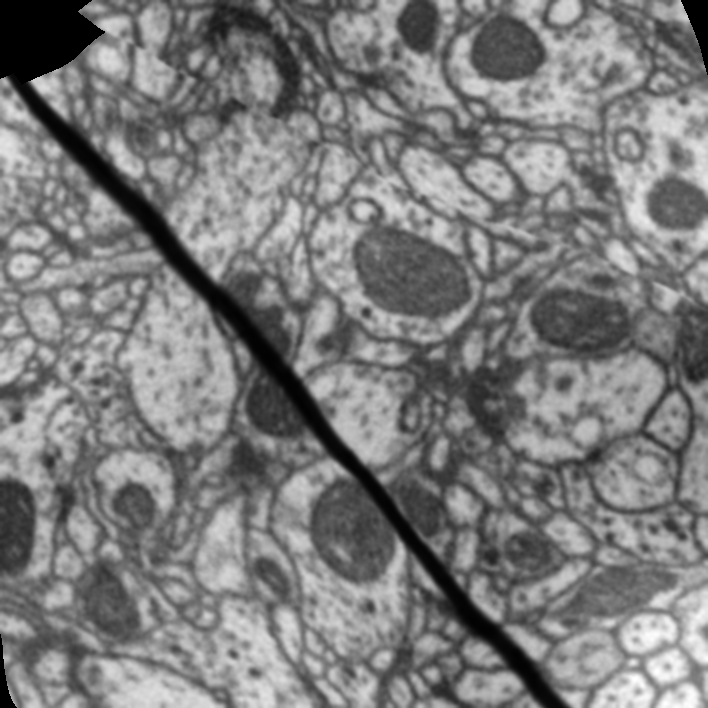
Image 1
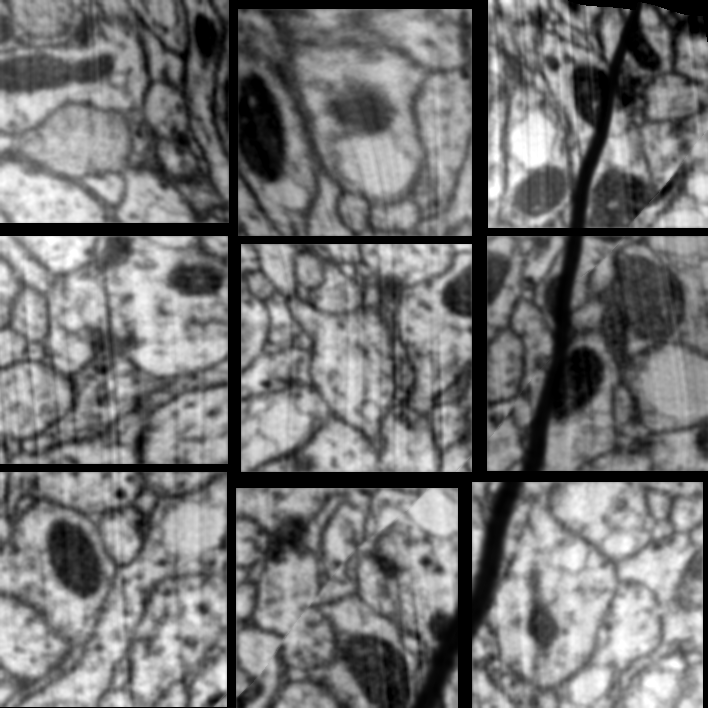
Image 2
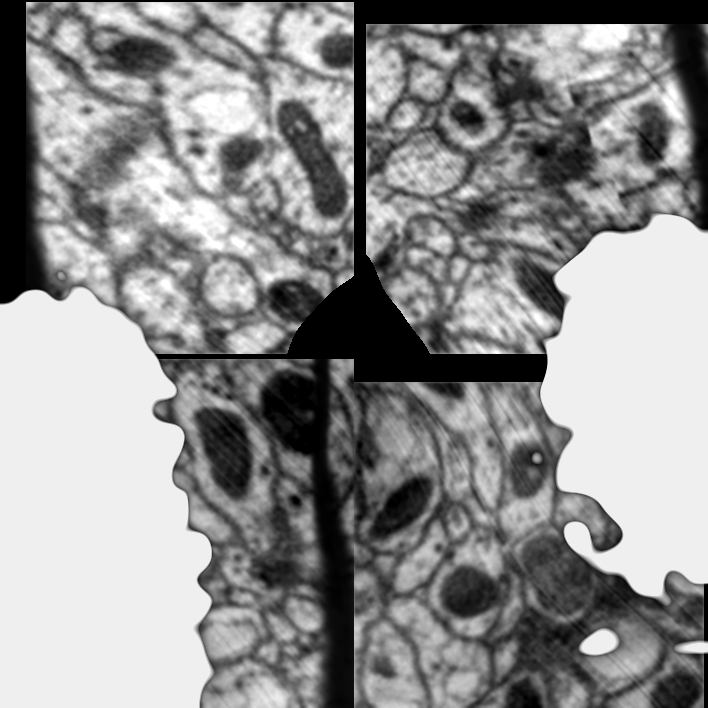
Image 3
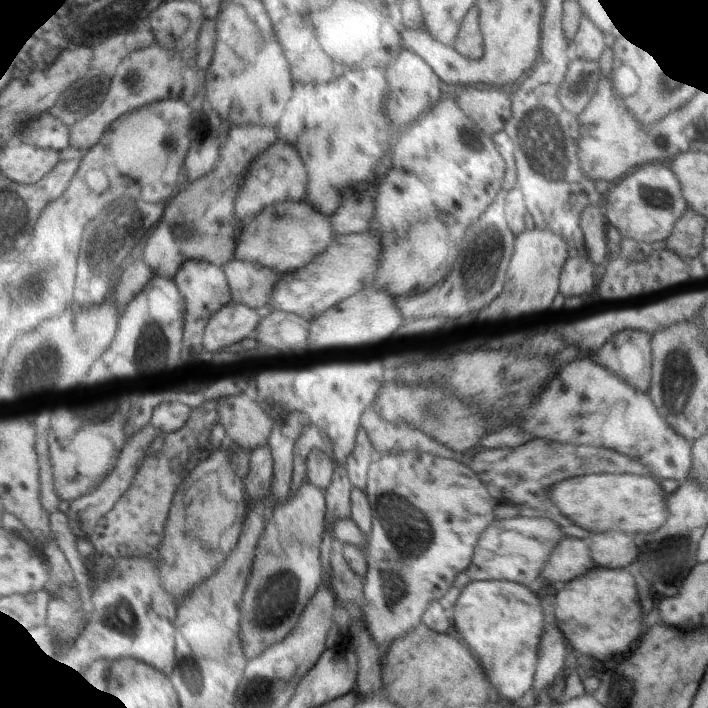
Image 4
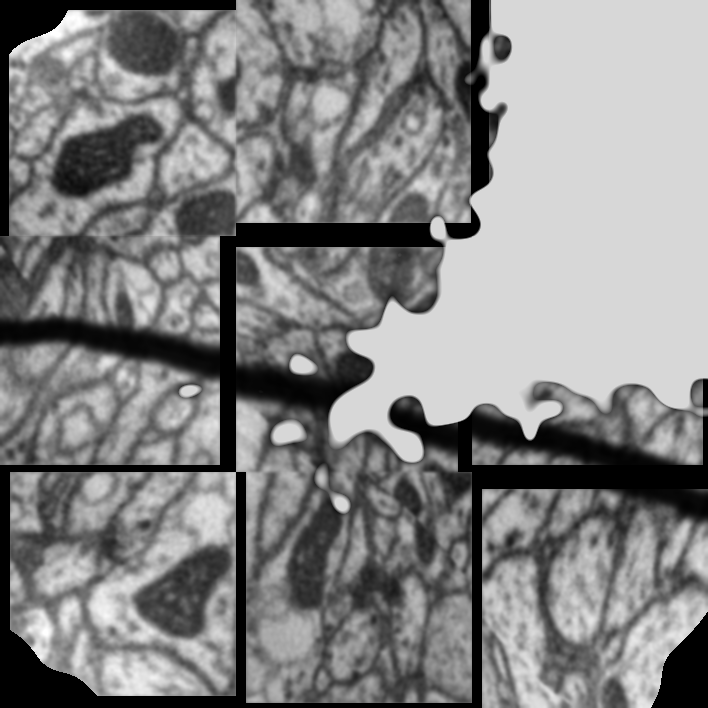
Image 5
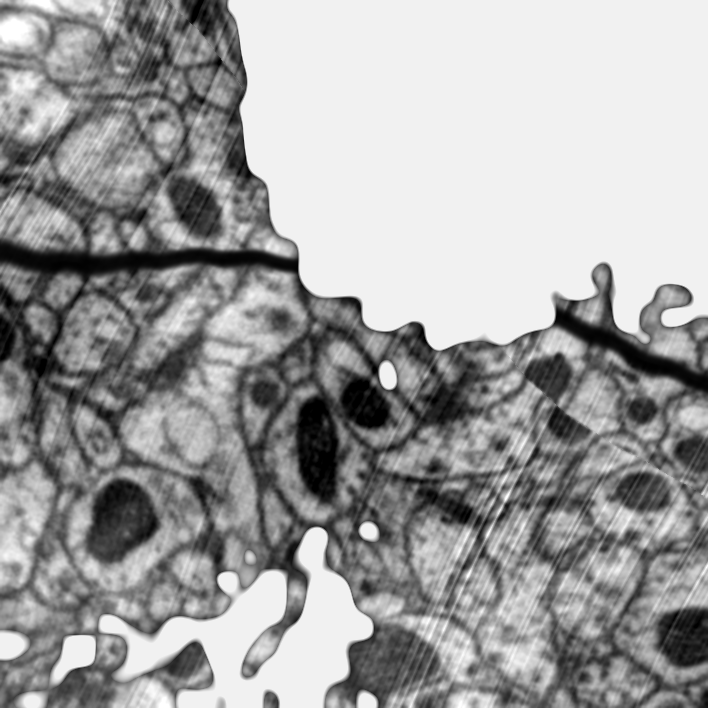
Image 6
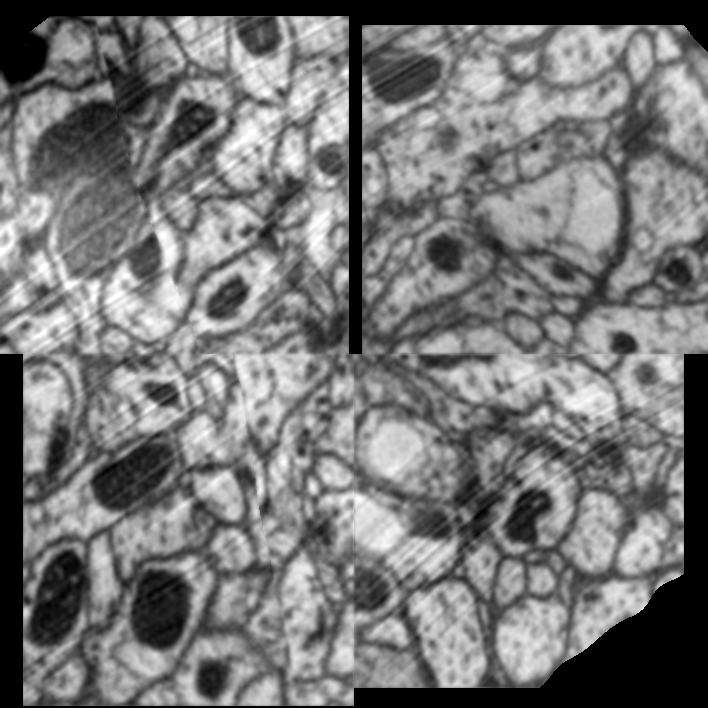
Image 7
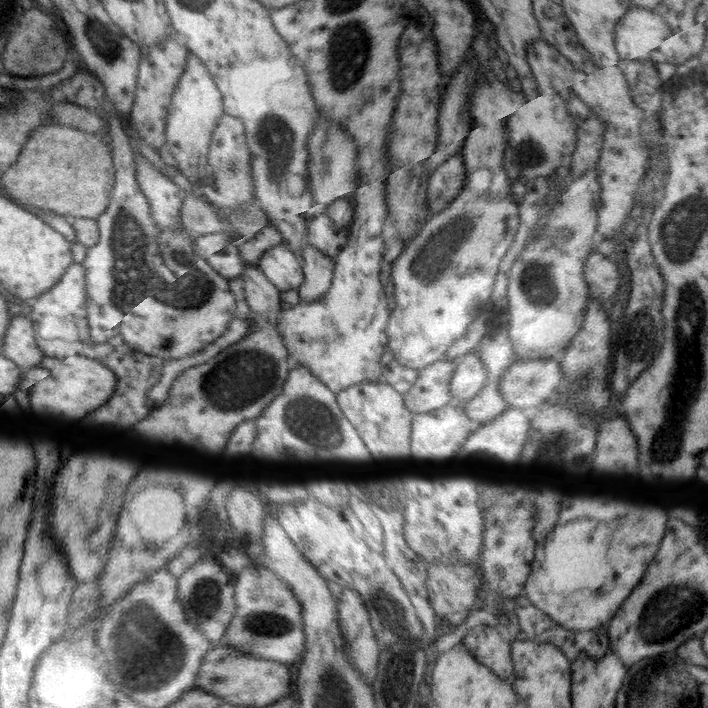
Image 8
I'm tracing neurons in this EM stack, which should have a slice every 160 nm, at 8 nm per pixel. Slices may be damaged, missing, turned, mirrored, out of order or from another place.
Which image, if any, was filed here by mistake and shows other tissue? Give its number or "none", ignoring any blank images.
1

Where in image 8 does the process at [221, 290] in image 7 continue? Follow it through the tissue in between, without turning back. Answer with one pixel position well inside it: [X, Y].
[468, 381]

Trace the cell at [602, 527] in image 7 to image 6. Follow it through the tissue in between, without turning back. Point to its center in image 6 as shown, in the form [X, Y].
[77, 350]

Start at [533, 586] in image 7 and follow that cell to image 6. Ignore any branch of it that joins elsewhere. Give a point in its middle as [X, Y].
[39, 324]

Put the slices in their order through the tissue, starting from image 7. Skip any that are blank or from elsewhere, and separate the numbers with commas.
7, 3, 2, 4, 8, 5, 6

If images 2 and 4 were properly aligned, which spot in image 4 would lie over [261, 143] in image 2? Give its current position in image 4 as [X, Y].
[266, 605]

